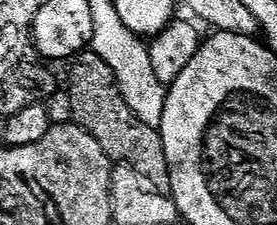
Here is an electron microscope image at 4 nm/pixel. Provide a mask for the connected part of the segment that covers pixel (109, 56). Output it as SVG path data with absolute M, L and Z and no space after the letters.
M110 21L110 25L98 25L98 48L94 52L110 68L113 80L134 116L141 122L154 123L162 116L164 85L158 82L158 77L154 74L154 67L150 63L150 57L154 61L168 60L170 53L174 53L178 49L178 33L174 27L167 28L155 40L158 42L155 43L150 55L138 41L141 40L135 34L129 33L123 25L114 25L114 21Z

